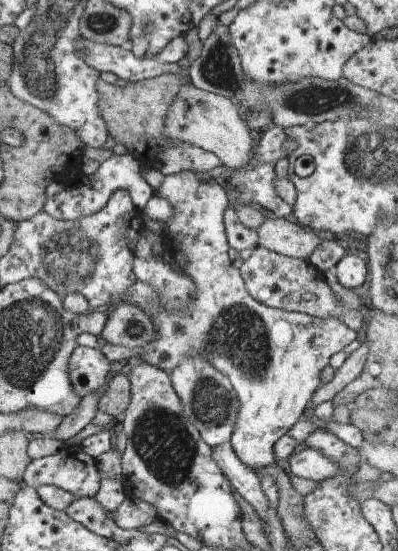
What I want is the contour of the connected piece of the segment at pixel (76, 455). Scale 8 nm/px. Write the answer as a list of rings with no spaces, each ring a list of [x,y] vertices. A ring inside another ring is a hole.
[[[80,446],[64,447],[56,454],[31,460],[23,474],[24,482],[28,487],[37,489],[44,485],[54,485],[66,492],[71,492],[76,499],[94,497],[100,489],[101,478],[95,459],[86,454]]]

